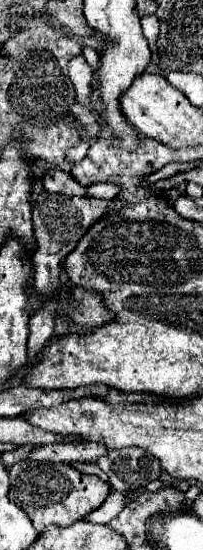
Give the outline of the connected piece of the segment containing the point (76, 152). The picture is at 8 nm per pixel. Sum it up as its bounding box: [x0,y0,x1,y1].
[65,141,89,161]

